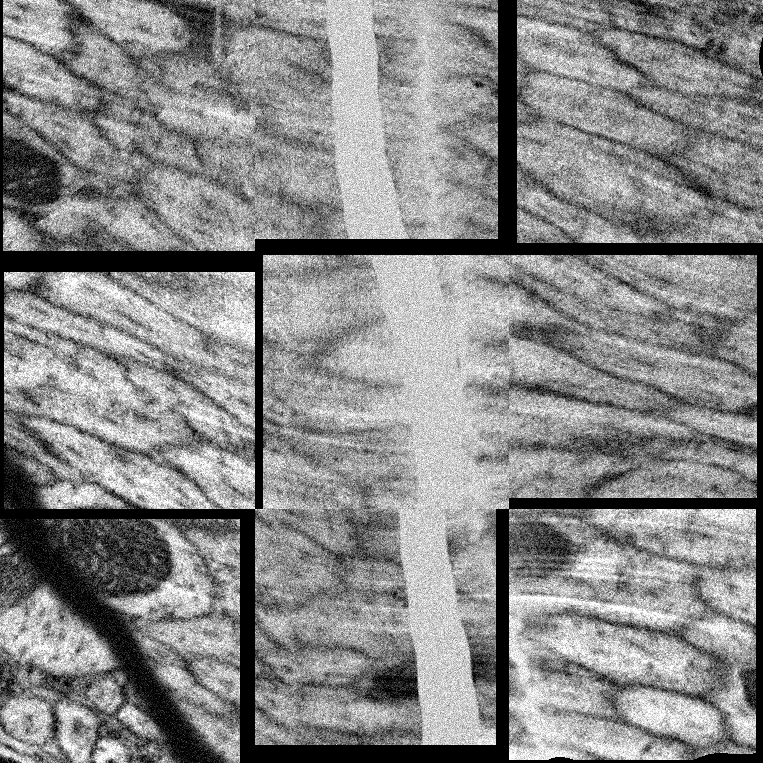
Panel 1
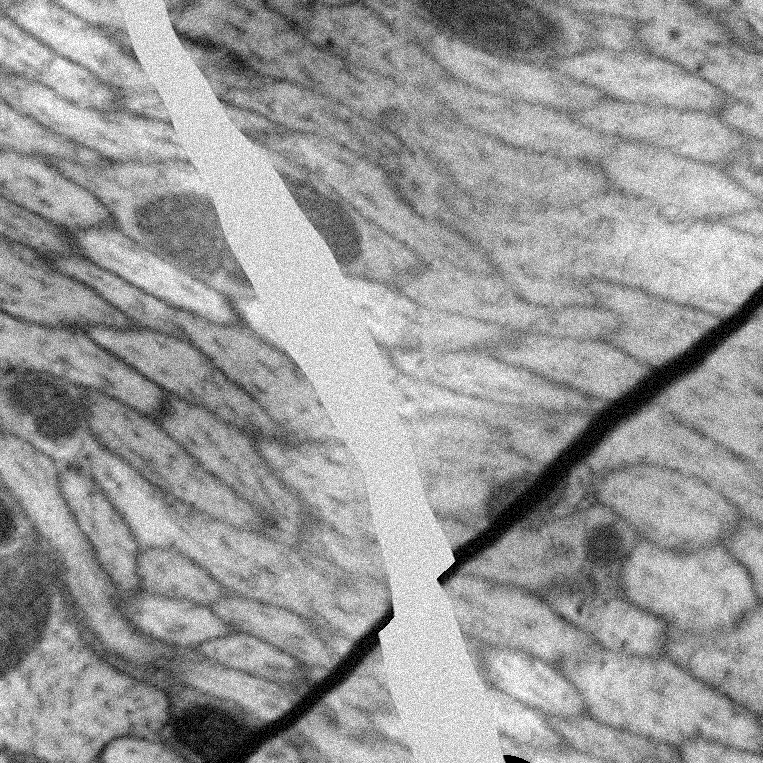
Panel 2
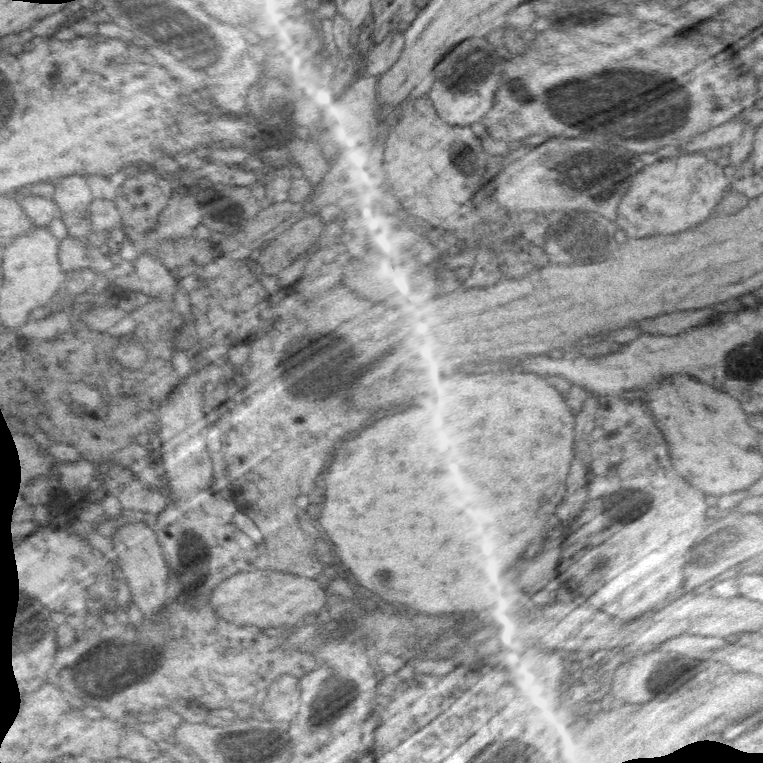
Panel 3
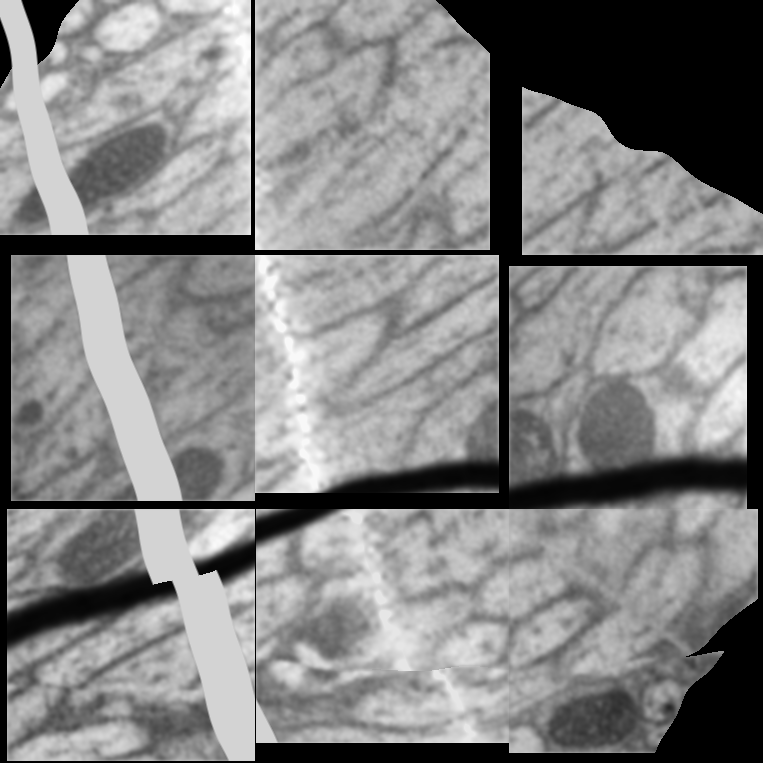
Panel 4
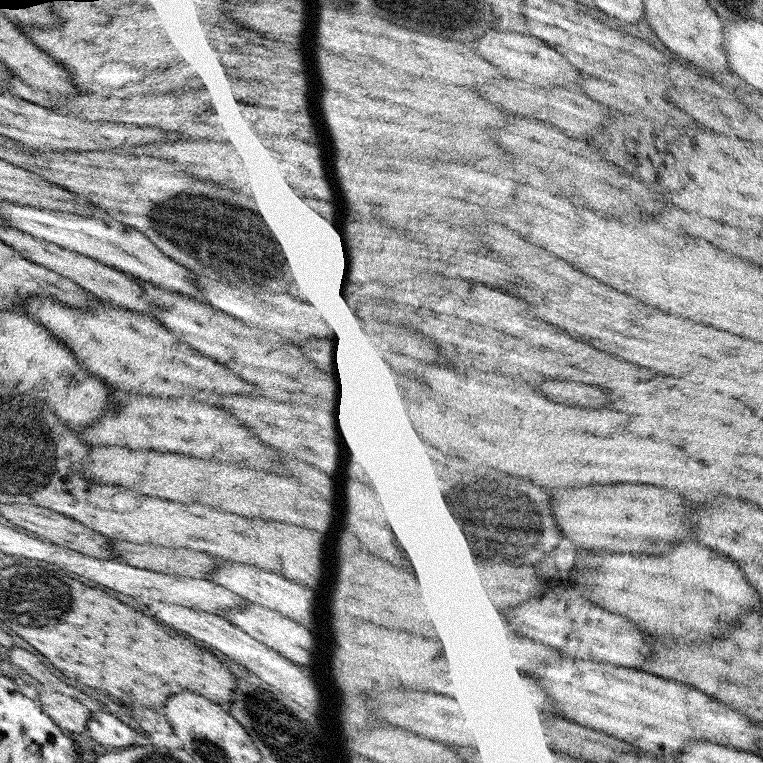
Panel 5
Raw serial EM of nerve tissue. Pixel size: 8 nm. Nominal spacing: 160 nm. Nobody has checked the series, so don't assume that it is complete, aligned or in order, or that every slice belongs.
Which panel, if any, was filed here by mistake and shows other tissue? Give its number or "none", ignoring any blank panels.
3

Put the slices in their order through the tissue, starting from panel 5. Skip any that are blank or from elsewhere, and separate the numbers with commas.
5, 2, 4, 1

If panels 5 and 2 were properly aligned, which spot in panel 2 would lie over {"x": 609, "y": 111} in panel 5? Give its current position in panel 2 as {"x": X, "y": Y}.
{"x": 697, "y": 118}

